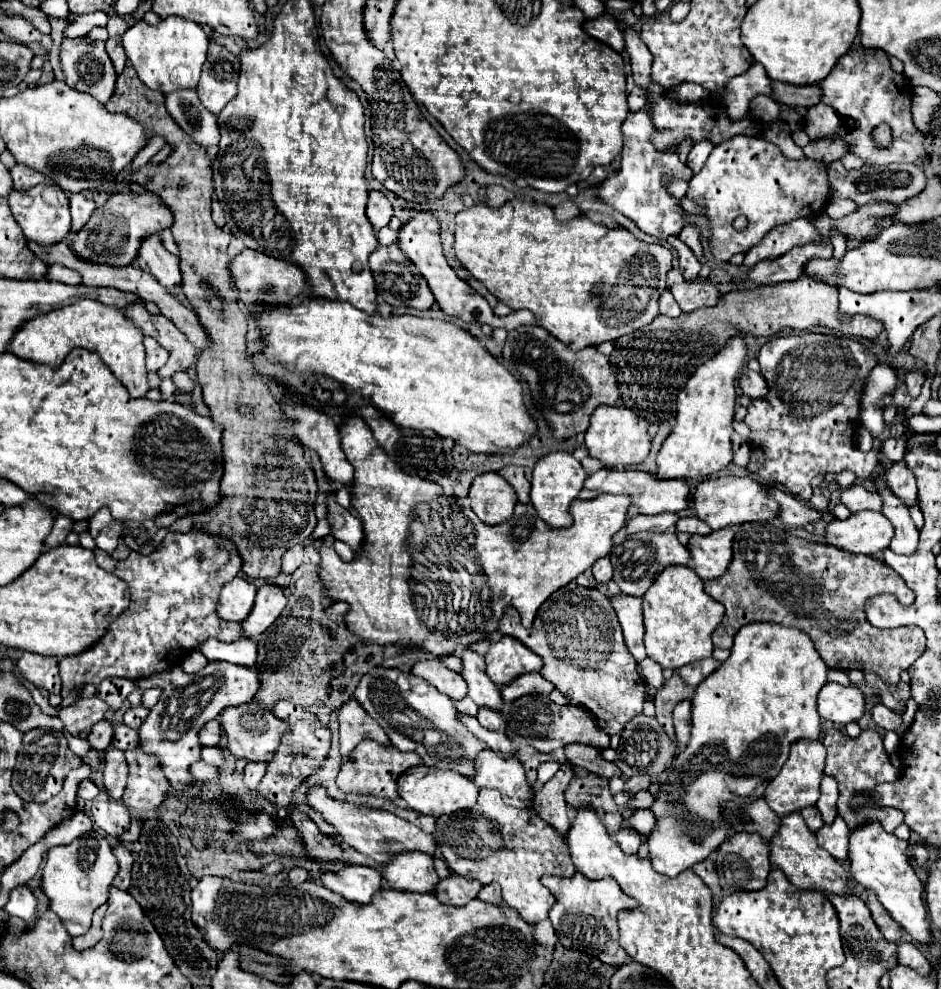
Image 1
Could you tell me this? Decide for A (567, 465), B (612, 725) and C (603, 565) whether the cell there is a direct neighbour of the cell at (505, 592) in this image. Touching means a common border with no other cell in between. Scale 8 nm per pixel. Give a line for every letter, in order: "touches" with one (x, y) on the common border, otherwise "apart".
A: touches (546, 522)
B: touches (537, 610)
C: touches (597, 560)

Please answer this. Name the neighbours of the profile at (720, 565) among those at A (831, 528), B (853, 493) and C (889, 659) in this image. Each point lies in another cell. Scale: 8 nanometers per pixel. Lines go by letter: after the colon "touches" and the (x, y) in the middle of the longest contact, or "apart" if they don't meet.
A: apart
B: apart
C: touches (731, 558)

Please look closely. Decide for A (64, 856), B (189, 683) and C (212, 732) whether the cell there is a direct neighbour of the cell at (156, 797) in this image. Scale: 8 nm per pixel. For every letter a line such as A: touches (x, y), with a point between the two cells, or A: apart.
A: apart
B: touches (159, 761)
C: apart

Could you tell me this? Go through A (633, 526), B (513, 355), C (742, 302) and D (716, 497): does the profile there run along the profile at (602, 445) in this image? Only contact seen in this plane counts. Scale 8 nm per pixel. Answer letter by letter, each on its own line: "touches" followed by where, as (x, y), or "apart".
A: apart
B: touches (594, 410)
C: touches (634, 412)
D: apart

